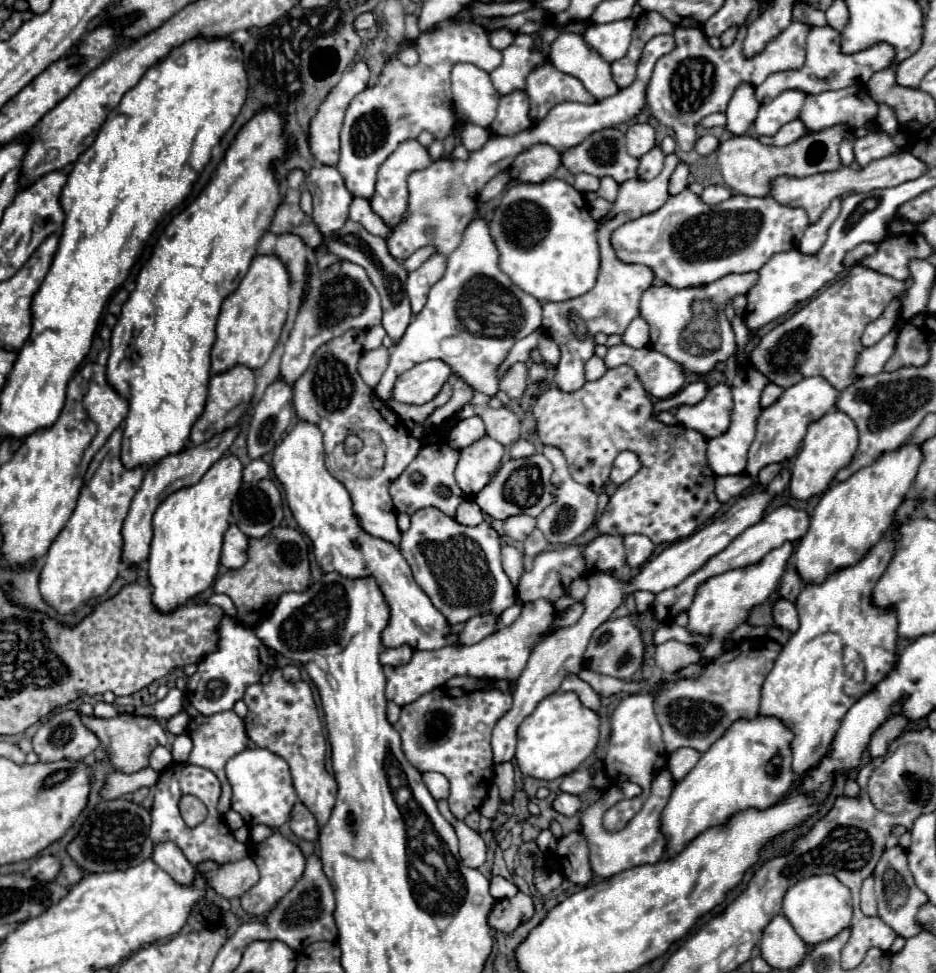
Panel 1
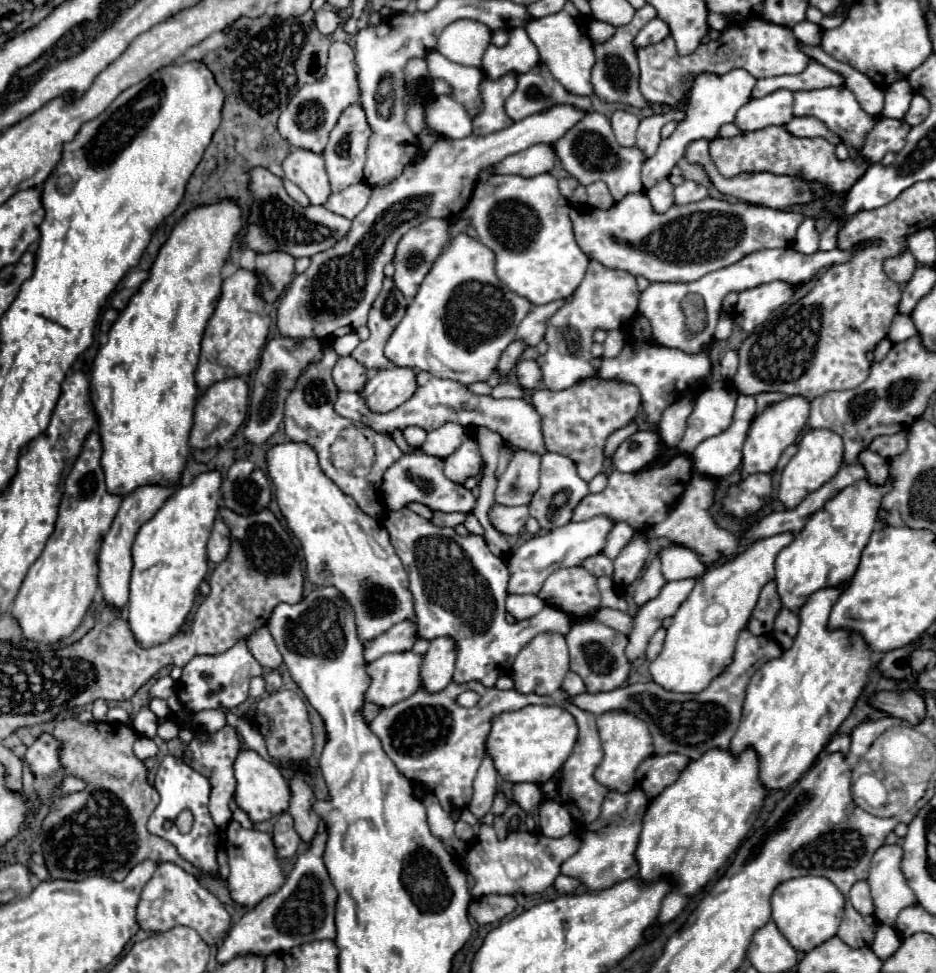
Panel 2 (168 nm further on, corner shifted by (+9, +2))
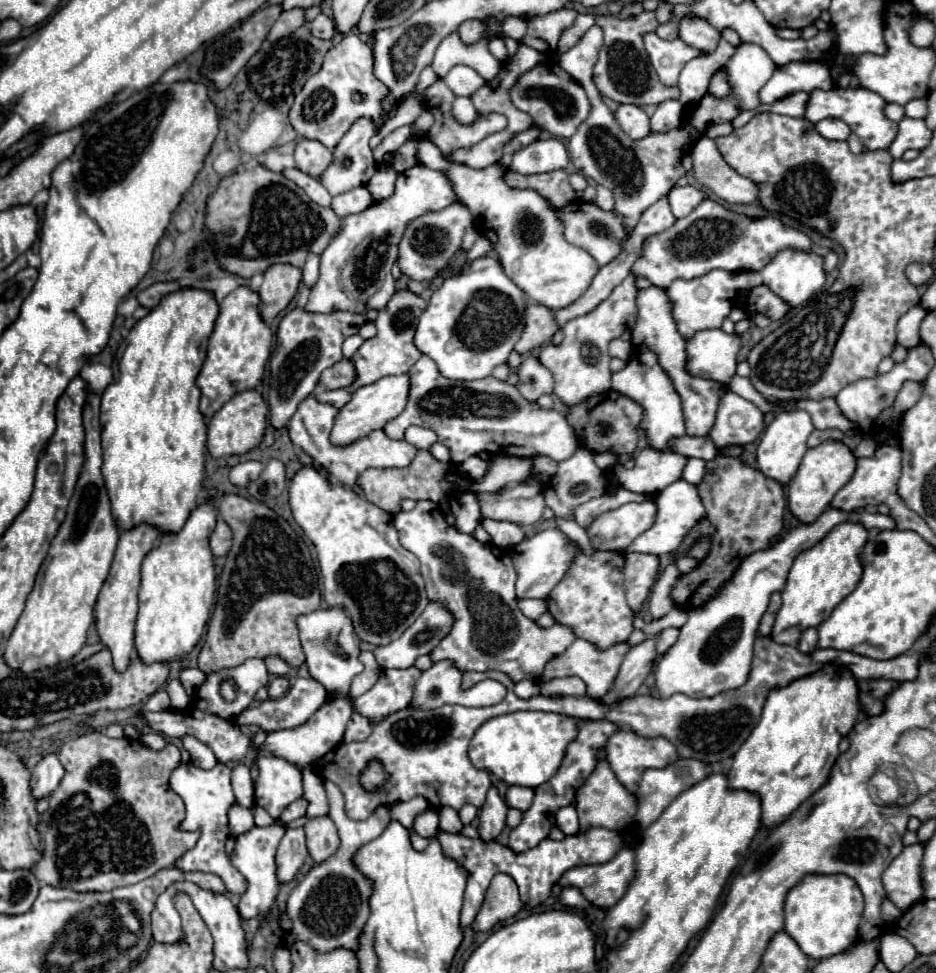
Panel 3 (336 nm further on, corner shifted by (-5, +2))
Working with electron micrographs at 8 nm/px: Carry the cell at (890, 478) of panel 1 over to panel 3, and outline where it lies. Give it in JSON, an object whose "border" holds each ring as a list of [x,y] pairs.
{"border":[[[842,522],[814,548],[798,554],[794,560],[786,586],[782,590],[782,608],[776,614],[770,638],[778,644],[798,646],[802,630],[808,626],[820,626],[830,612],[856,588],[860,582],[860,550],[866,544],[868,530],[862,524]]]}

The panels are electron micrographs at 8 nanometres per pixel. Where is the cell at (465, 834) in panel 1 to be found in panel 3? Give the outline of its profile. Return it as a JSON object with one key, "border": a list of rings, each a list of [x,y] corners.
{"border":[[[440,808],[438,810],[438,818],[440,818],[440,828],[444,832],[458,834],[462,830],[462,822],[460,822],[456,810],[452,810],[452,808]]]}

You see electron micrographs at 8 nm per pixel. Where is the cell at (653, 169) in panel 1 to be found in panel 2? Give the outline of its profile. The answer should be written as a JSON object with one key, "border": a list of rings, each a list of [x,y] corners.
{"border":[[[672,108],[666,116],[654,116],[654,118],[644,118],[638,128],[638,142],[636,146],[646,154],[646,158],[652,158],[658,150],[660,144],[660,128],[674,120],[674,118],[686,118],[684,108]]]}

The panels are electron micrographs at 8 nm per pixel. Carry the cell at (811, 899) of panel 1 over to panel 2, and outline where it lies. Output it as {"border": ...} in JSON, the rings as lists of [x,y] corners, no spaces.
{"border":[[[800,876],[782,882],[772,894],[772,920],[786,940],[800,952],[808,952],[828,938],[836,936],[844,916],[844,896],[840,890],[822,876]]]}

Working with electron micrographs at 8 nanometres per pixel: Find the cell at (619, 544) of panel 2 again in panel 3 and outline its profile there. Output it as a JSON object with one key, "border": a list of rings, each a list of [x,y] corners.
{"border":[[[676,480],[672,486],[668,486],[666,490],[662,490],[658,496],[656,496],[656,502],[658,502],[658,516],[656,516],[656,522],[650,530],[646,530],[644,534],[640,534],[630,546],[628,546],[628,552],[640,552],[640,554],[656,554],[656,556],[662,556],[662,554],[672,554],[680,548],[680,544],[684,542],[686,534],[700,522],[706,518],[706,510],[700,502],[700,496],[698,496],[698,490],[694,484],[688,484],[684,480]]]}

